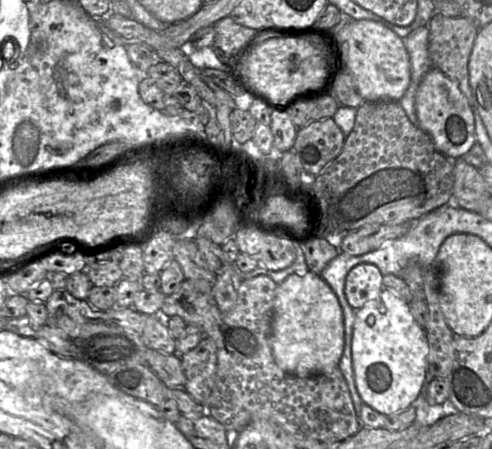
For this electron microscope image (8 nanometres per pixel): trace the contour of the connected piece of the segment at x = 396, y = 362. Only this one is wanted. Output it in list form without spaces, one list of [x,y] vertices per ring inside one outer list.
[[[383,288],[378,298],[355,311],[352,360],[357,391],[364,404],[386,416],[409,408],[423,393],[429,345],[409,303]]]

